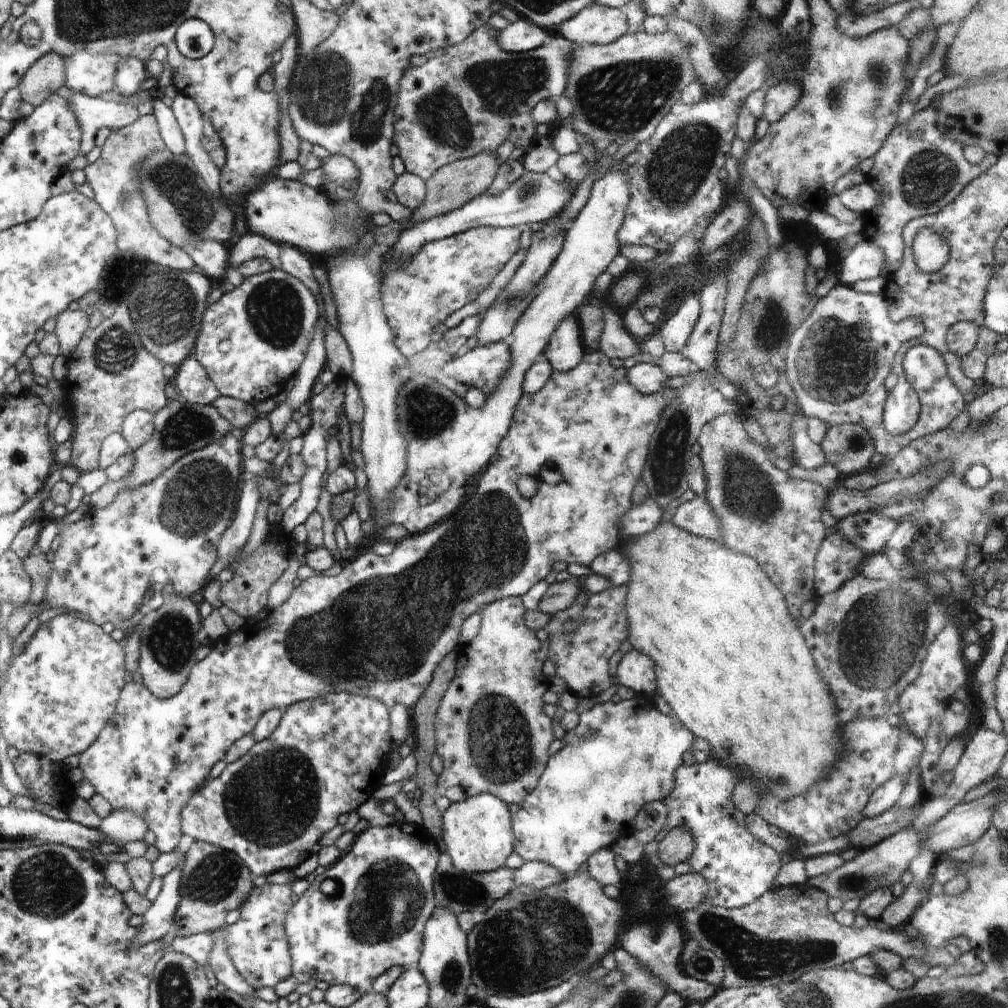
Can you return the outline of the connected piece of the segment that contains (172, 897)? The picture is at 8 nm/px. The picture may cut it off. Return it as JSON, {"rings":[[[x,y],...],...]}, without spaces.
{"rings":[[[185,854],[182,855],[182,861],[180,861],[172,872],[169,872],[162,879],[161,890],[152,906],[143,914],[143,924],[139,926],[139,935],[133,940],[131,947],[133,949],[138,948],[140,945],[146,944],[150,941],[157,941],[158,939],[164,938],[170,930],[170,926],[175,923],[176,920],[176,909],[181,901],[181,878],[183,871],[183,860],[185,859]]]}

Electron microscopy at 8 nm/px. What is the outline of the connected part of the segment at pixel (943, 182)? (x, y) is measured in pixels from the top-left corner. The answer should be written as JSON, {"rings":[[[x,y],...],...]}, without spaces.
{"rings":[[[930,104],[921,111],[916,111],[907,121],[898,123],[887,136],[880,150],[874,156],[875,165],[868,172],[866,178],[879,192],[879,205],[873,210],[873,215],[868,218],[874,223],[869,229],[869,234],[874,237],[876,243],[880,245],[887,258],[887,268],[883,271],[884,275],[898,270],[903,263],[903,228],[909,220],[916,217],[923,217],[940,212],[947,204],[950,204],[960,191],[972,180],[978,178],[986,172],[999,157],[994,153],[986,153],[980,164],[971,164],[963,153],[960,143],[946,138],[937,126],[936,104]]]}

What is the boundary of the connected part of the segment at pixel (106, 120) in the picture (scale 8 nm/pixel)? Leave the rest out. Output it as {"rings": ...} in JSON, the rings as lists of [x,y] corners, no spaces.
{"rings":[[[74,93],[67,98],[71,111],[82,132],[80,153],[86,155],[95,146],[94,138],[100,128],[121,129],[138,117],[137,107],[130,100],[105,100],[101,97],[89,97],[82,93]]]}

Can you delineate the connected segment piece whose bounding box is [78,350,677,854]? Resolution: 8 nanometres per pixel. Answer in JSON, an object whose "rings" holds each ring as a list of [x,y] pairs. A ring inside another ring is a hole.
{"rings":[[[587,350],[585,355],[582,357],[582,360],[571,371],[558,373],[553,370],[551,377],[548,379],[548,382],[544,385],[544,388],[542,388],[542,390],[539,390],[533,395],[527,395],[526,393],[524,393],[520,397],[520,400],[515,406],[512,415],[509,431],[504,437],[504,440],[500,442],[498,452],[496,452],[496,456],[493,458],[492,461],[490,461],[486,465],[486,468],[483,470],[482,478],[480,478],[480,482],[478,484],[476,492],[471,495],[469,500],[467,500],[467,502],[460,507],[460,510],[458,510],[458,512],[456,512],[454,516],[450,516],[448,520],[444,520],[444,524],[438,524],[438,526],[434,526],[431,529],[428,529],[427,531],[421,532],[420,534],[410,535],[408,538],[403,538],[402,540],[395,542],[396,549],[390,555],[380,556],[376,555],[372,551],[364,550],[362,552],[359,552],[355,558],[352,558],[352,561],[349,562],[346,566],[342,567],[342,572],[340,572],[340,574],[338,574],[337,576],[325,576],[322,573],[319,573],[315,576],[303,580],[298,587],[294,587],[293,592],[292,594],[290,594],[288,600],[284,602],[284,604],[282,604],[281,606],[278,606],[276,609],[267,611],[267,615],[264,619],[247,621],[247,623],[242,628],[240,628],[240,630],[236,632],[229,632],[228,635],[213,641],[212,645],[210,645],[212,651],[210,652],[210,654],[208,654],[208,656],[206,656],[206,658],[201,660],[198,664],[195,664],[195,666],[192,668],[191,674],[189,675],[189,679],[187,680],[186,686],[181,689],[178,695],[174,695],[173,697],[167,699],[161,699],[160,697],[157,697],[155,693],[150,692],[147,689],[147,685],[138,684],[134,681],[128,682],[128,688],[124,688],[124,700],[120,700],[120,712],[116,712],[116,720],[110,720],[108,724],[105,725],[105,727],[103,728],[104,736],[100,736],[100,740],[95,740],[96,744],[92,743],[92,748],[87,748],[88,752],[84,751],[79,754],[80,763],[78,767],[82,769],[82,772],[84,773],[84,779],[90,782],[92,786],[94,786],[96,793],[101,794],[104,798],[106,798],[106,800],[108,800],[113,809],[128,809],[140,813],[144,818],[146,818],[147,823],[149,824],[149,827],[151,828],[152,832],[156,834],[156,848],[158,848],[160,853],[168,854],[169,852],[172,852],[176,848],[178,848],[178,842],[180,842],[180,838],[182,838],[182,835],[184,833],[181,824],[181,811],[187,806],[195,792],[198,791],[200,788],[203,788],[203,786],[208,782],[208,780],[210,780],[209,774],[212,766],[214,766],[214,764],[216,764],[218,760],[223,760],[223,758],[226,756],[227,750],[232,746],[232,744],[236,742],[236,740],[242,738],[248,733],[253,732],[258,720],[260,720],[260,717],[267,710],[280,709],[281,711],[285,711],[288,707],[291,706],[291,704],[299,703],[300,701],[306,699],[315,699],[316,697],[326,696],[330,693],[350,693],[353,695],[360,695],[363,697],[370,697],[379,700],[388,707],[389,711],[391,711],[395,705],[404,706],[404,708],[407,708],[408,710],[412,711],[412,709],[415,707],[415,704],[419,702],[419,698],[423,695],[423,692],[427,689],[427,686],[431,683],[435,668],[436,666],[438,666],[438,663],[449,652],[452,652],[459,648],[458,640],[460,640],[460,630],[466,618],[472,616],[472,614],[474,614],[475,612],[480,612],[484,606],[490,604],[491,602],[510,597],[521,597],[522,594],[526,594],[526,592],[528,592],[528,590],[530,590],[530,588],[532,588],[534,584],[540,582],[540,580],[545,580],[546,576],[548,576],[550,572],[554,571],[552,569],[552,564],[554,564],[554,562],[566,562],[566,564],[568,565],[571,562],[578,562],[578,564],[584,564],[584,566],[589,566],[589,564],[597,556],[600,556],[600,554],[602,553],[611,551],[612,548],[616,546],[616,542],[618,542],[618,534],[620,532],[619,524],[623,519],[623,516],[633,506],[633,502],[631,499],[632,488],[636,486],[636,482],[642,479],[643,476],[644,465],[648,456],[649,442],[652,433],[656,430],[658,426],[663,410],[668,407],[669,404],[673,401],[673,399],[675,399],[676,397],[677,389],[671,389],[670,387],[666,387],[665,389],[659,390],[658,392],[649,395],[645,395],[644,393],[637,391],[636,388],[632,386],[632,383],[628,380],[627,368],[615,368],[612,364],[610,364],[609,358],[600,350]],[[546,464],[552,464],[556,466],[556,468],[565,472],[562,482],[560,482],[560,484],[550,486],[549,484],[546,484],[546,482],[542,482],[542,480],[538,478],[538,472],[540,472],[540,468],[542,468],[542,466]],[[523,475],[530,475],[532,478],[535,478],[537,480],[537,489],[532,496],[522,496],[522,494],[520,494],[520,491],[518,490],[517,480]]]}

